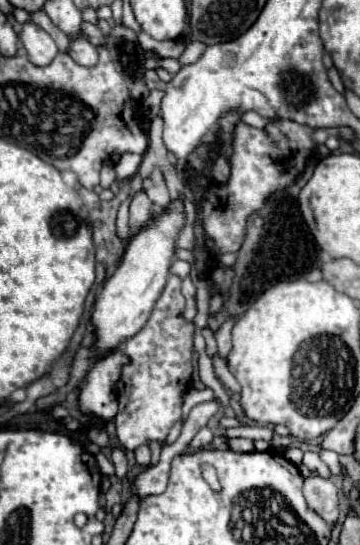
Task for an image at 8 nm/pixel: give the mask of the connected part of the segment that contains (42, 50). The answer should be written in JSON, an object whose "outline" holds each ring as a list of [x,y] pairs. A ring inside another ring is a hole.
{"outline":[[[33,23],[23,25],[21,43],[27,49],[27,55],[33,65],[49,65],[53,61],[53,57],[59,53],[51,35]]]}

